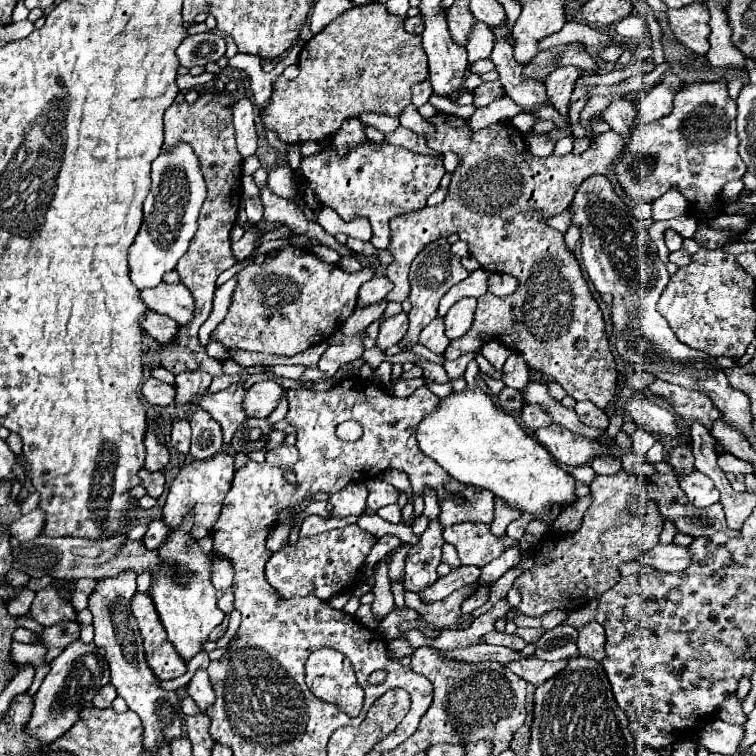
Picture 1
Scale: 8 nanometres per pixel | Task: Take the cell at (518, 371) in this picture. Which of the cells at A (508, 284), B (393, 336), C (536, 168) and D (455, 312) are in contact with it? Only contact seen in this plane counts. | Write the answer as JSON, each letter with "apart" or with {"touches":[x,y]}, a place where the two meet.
{"A":"apart","B":"apart","C":{"touches":[523,358]},"D":"apart"}

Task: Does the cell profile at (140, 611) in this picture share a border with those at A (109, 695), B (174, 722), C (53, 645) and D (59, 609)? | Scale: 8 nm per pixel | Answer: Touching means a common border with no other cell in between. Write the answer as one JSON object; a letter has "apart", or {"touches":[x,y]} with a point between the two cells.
{"A":"apart","B":{"touches":[141,640]},"C":"apart","D":"apart"}

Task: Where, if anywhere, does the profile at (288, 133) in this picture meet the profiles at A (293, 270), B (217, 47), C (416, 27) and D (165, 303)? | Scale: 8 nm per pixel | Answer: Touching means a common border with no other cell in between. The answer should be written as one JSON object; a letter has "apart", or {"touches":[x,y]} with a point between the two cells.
{"A":"apart","B":"apart","C":{"touches":[407,31]},"D":"apart"}

